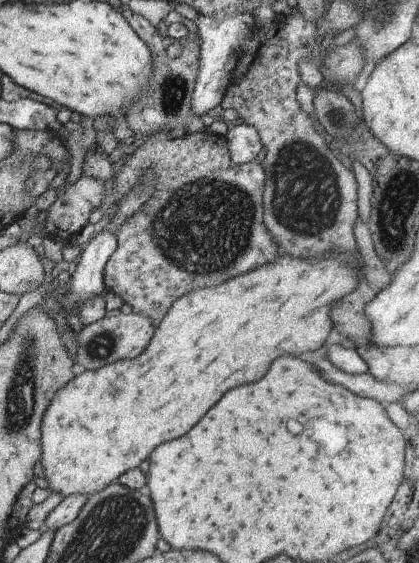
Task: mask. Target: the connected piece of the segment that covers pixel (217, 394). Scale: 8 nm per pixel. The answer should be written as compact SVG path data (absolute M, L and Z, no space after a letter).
M357 248L353 255L328 253L319 259L292 259L281 254L273 263L264 264L249 272L237 275L217 286L197 287L186 292L172 302L159 324L155 325L148 314L142 315L132 311L127 316L121 313L117 316L103 316L103 318L83 326L75 334L75 354L73 356L75 356L75 362L83 366L85 371L68 380L61 389L56 390L44 408L40 420L41 452L37 462L37 473L47 481L48 490L53 494L59 494L61 499L67 498L70 494L89 496L91 493L103 490L109 483L117 480L125 470L139 466L139 462L145 460L155 446L159 446L161 442L169 442L173 438L183 436L205 414L205 410L209 410L209 406L213 406L213 402L217 402L217 398L221 398L221 394L225 390L239 386L239 384L245 384L245 382L255 382L257 378L261 378L261 374L265 374L269 364L281 354L301 354L301 352L317 350L325 342L325 338L330 340L333 332L331 332L328 312L332 304L343 298L361 277L364 278L363 262Z

